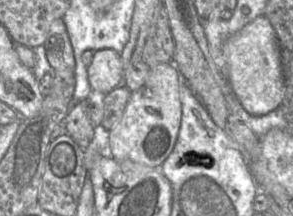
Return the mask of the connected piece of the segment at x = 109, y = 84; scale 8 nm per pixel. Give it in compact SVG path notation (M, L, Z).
M100 49L94 51L93 59L87 67L88 81L93 93L106 95L123 84L124 67L120 53L113 49Z

